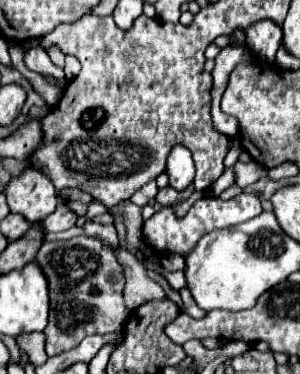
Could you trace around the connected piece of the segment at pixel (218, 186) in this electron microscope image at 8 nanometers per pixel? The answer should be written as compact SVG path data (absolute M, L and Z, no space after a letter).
M226 168L226 172L224 172L224 174L214 182L214 186L210 188L210 194L212 194L212 196L220 196L220 192L226 190L226 188L230 188L234 182L236 182L236 180L234 180L234 168Z

